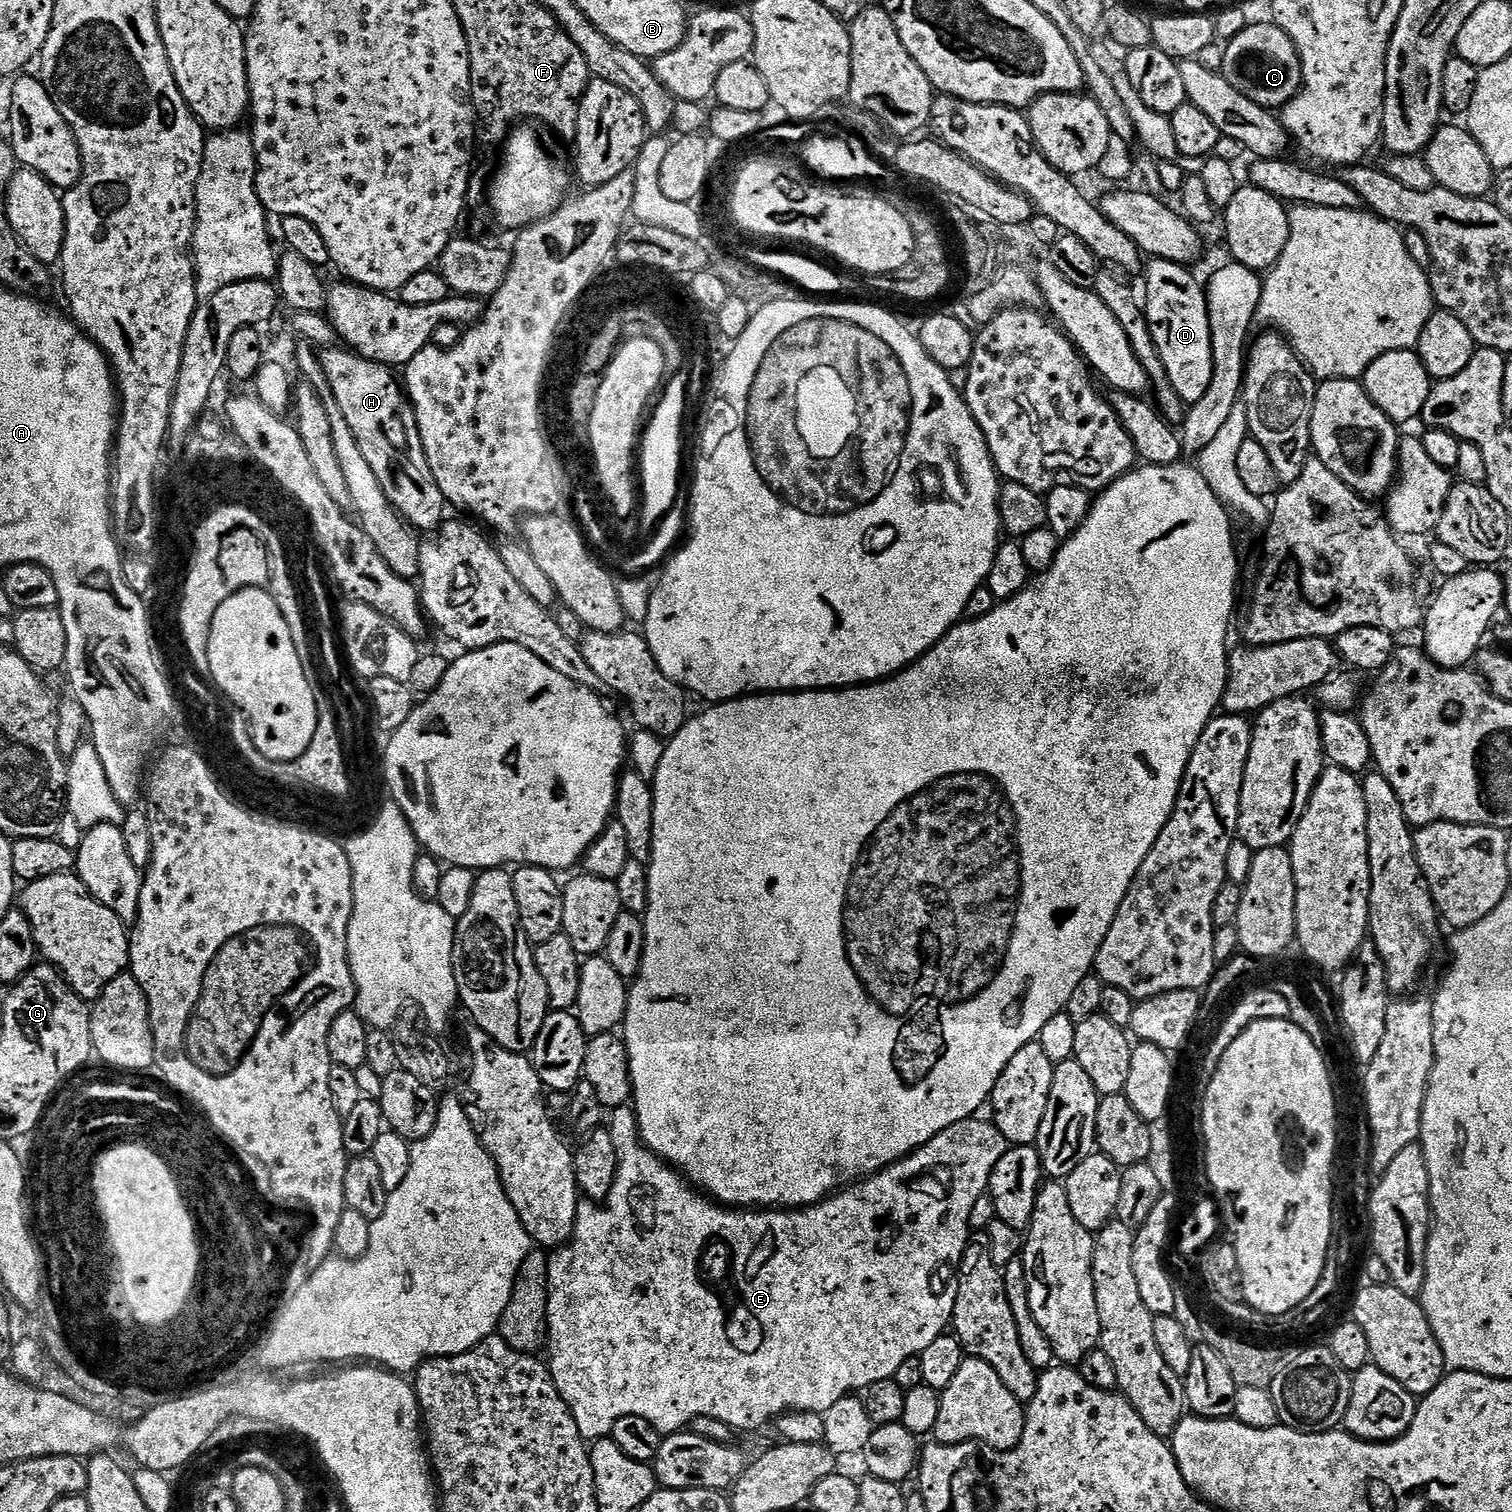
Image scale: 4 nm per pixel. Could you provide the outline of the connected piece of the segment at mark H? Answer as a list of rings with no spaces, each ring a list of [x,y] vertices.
[[[325,347],[319,353],[328,392],[342,410],[358,450],[362,450],[366,462],[370,462],[370,470],[378,474],[378,482],[392,485],[392,468],[399,463],[401,443],[405,438],[417,435],[416,411],[411,406],[405,385],[392,373],[395,371],[389,365],[367,360],[354,351],[336,347]]]

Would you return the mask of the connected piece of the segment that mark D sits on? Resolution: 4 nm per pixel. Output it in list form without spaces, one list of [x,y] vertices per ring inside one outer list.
[[[1152,258],[1147,261],[1146,272],[1147,268],[1144,296],[1142,292],[1144,316],[1170,382],[1185,405],[1191,406],[1206,394],[1214,377],[1214,350],[1211,349],[1206,288],[1188,273],[1189,269],[1183,264]]]

